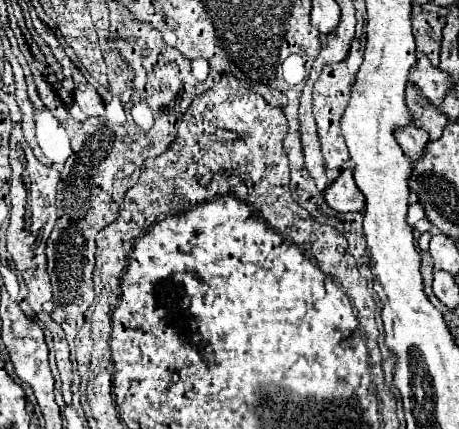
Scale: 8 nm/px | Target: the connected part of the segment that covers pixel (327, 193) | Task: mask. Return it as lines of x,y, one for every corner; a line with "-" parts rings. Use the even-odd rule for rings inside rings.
351,169
341,171
341,175
323,191
323,197
327,205
339,213
363,211
365,207
365,199
361,191
357,191
357,185
353,183

